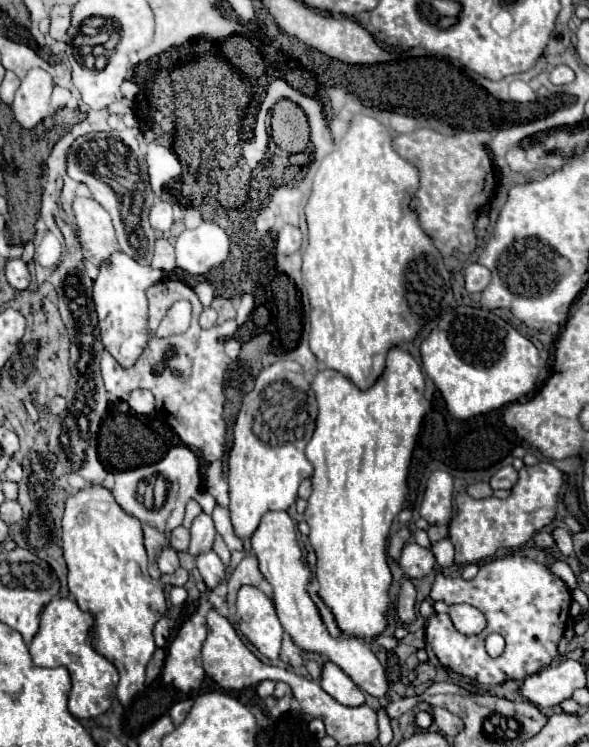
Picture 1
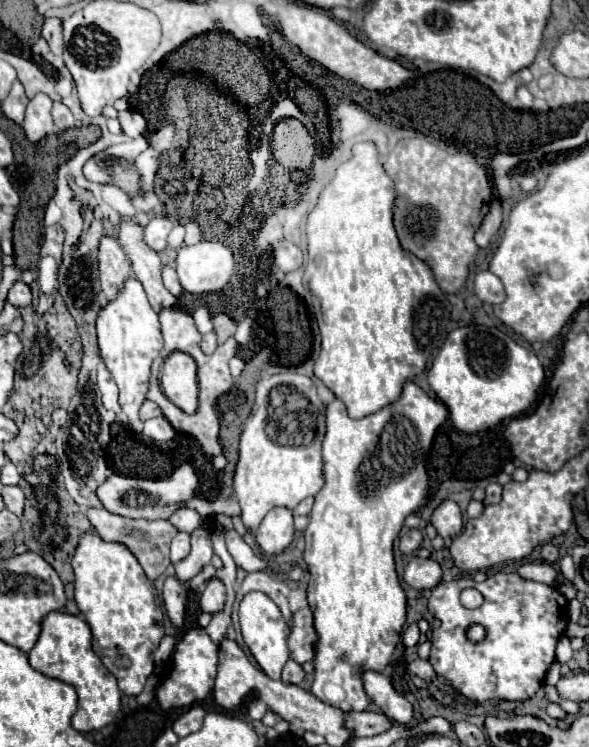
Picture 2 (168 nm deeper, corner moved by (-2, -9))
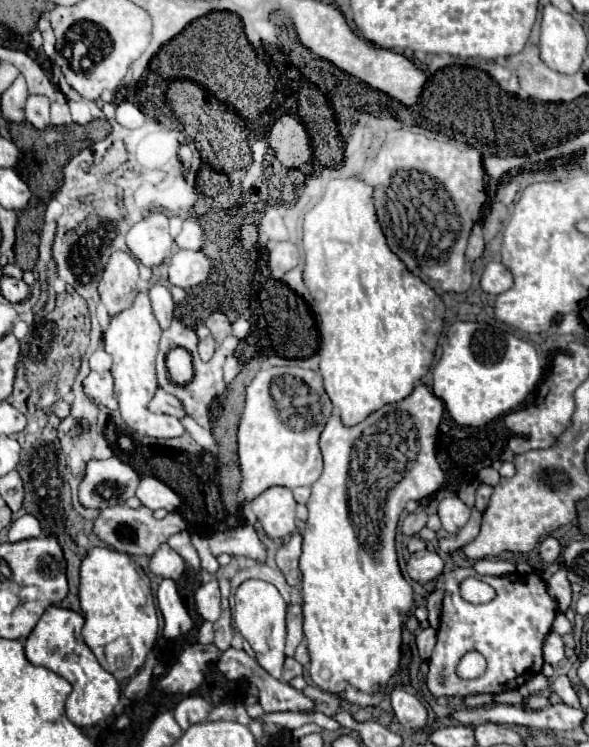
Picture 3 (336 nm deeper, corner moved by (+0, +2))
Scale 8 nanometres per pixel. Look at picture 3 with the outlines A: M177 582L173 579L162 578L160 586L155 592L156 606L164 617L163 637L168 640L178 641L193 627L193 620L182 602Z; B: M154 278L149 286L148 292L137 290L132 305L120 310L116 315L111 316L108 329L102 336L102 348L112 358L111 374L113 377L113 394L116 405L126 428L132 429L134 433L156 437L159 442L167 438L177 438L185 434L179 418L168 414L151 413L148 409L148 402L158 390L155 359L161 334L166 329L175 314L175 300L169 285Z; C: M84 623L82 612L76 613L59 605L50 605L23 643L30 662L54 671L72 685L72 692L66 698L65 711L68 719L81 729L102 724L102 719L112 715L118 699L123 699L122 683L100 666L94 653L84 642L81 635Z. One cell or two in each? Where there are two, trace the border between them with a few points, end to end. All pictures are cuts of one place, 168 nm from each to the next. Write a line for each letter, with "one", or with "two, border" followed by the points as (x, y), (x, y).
A: one
B: two, border (148, 292), (150, 306), (162, 329)
C: one

